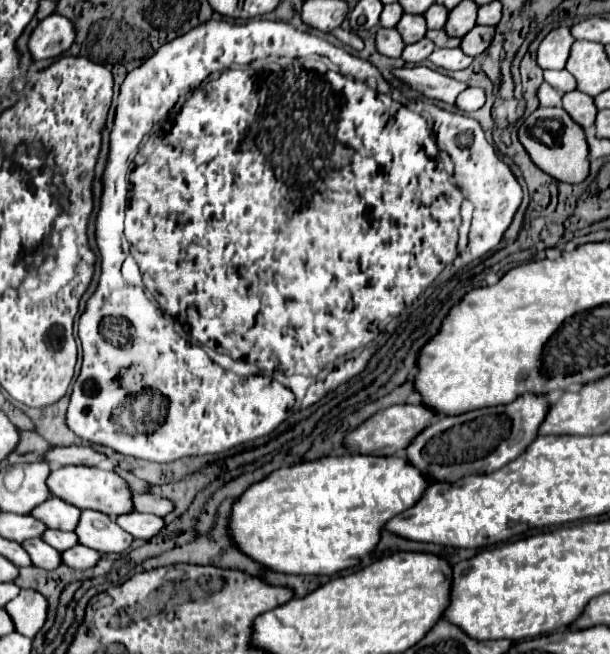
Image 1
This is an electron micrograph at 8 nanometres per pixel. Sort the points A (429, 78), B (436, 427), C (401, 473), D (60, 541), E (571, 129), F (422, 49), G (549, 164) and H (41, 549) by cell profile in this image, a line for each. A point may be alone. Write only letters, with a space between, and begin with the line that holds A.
A
B
C
D
E G
F
H

